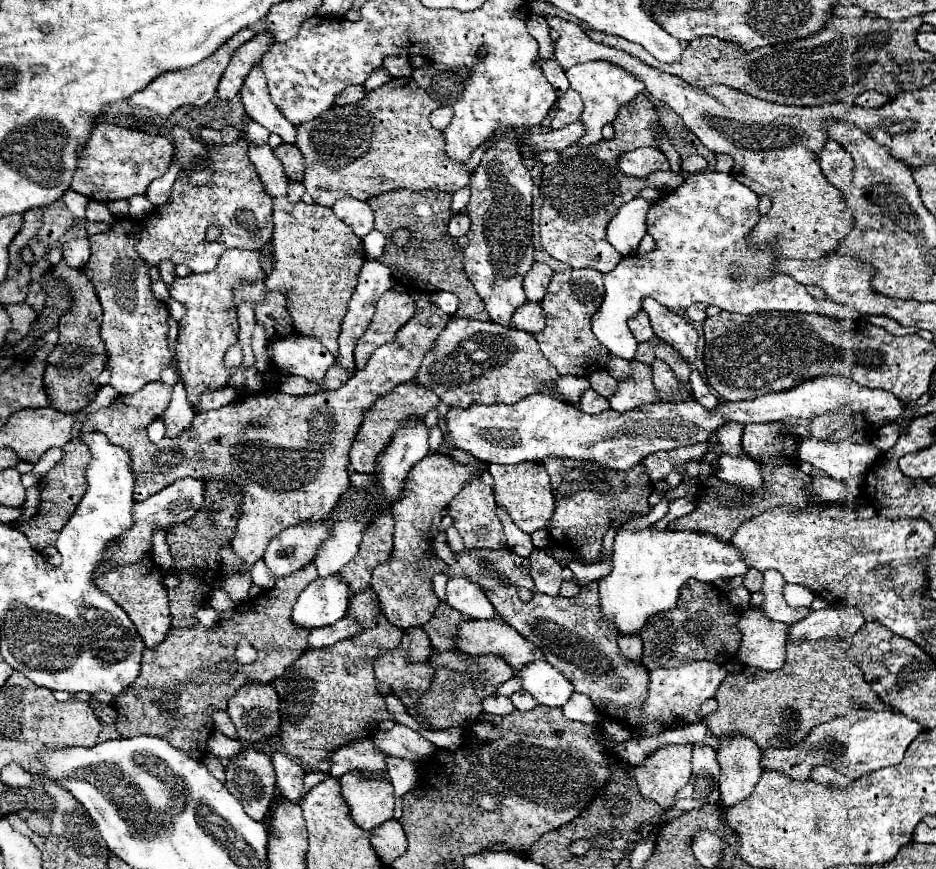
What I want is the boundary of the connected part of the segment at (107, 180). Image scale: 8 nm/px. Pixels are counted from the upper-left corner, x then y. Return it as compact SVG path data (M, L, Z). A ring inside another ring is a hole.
M100 123L92 129L88 143L80 151L80 165L72 179L72 191L104 203L128 199L132 195L144 195L148 185L166 173L172 155L174 145L162 135L148 135L144 131ZM96 193L98 197L94 197Z

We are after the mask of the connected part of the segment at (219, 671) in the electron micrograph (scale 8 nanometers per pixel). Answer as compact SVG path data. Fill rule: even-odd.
M306 565L304 569L286 575L276 581L272 589L262 591L258 597L252 597L244 603L238 603L234 607L234 617L220 619L212 629L206 629L202 623L196 623L194 627L174 627L168 631L166 639L156 645L154 649L144 649L142 655L142 671L138 679L130 685L130 689L122 691L114 703L118 711L118 731L122 737L136 737L136 735L154 735L170 741L170 745L184 749L190 757L204 759L206 755L206 741L212 733L212 713L226 711L228 699L234 697L234 693L246 685L246 683L272 683L276 677L284 673L286 667L290 667L302 653L304 653L304 641L308 633L304 629L296 629L292 625L292 605L296 603L298 595L304 591L306 585L316 581L318 573L314 565ZM240 637L248 637L250 643L258 649L258 659L250 665L240 665L234 657L236 645Z

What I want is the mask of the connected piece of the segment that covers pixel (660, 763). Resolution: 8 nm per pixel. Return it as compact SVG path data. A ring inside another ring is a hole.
M664 745L650 753L636 767L636 783L646 799L656 801L662 809L674 805L674 795L688 783L690 757L694 745Z

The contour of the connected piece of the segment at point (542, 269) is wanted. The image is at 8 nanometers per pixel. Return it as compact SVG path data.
M534 261L534 265L530 267L530 271L524 275L524 293L528 297L528 301L540 301L546 293L546 287L552 279L552 269L546 263L538 263Z

